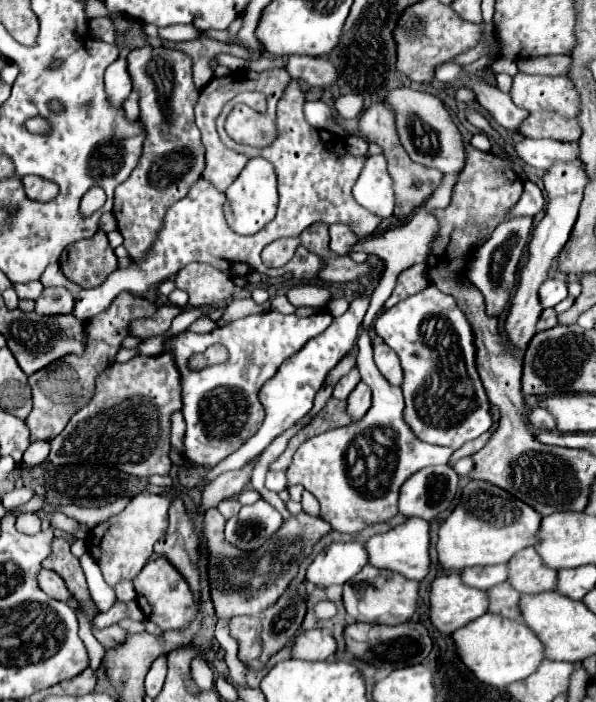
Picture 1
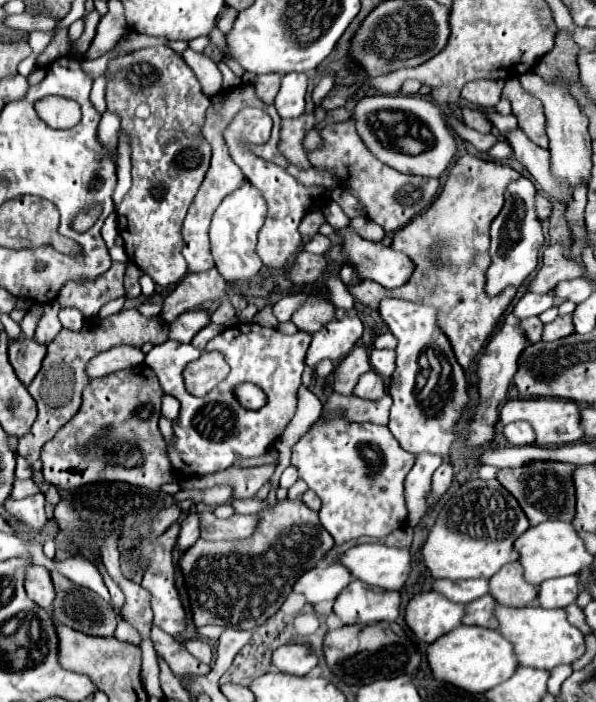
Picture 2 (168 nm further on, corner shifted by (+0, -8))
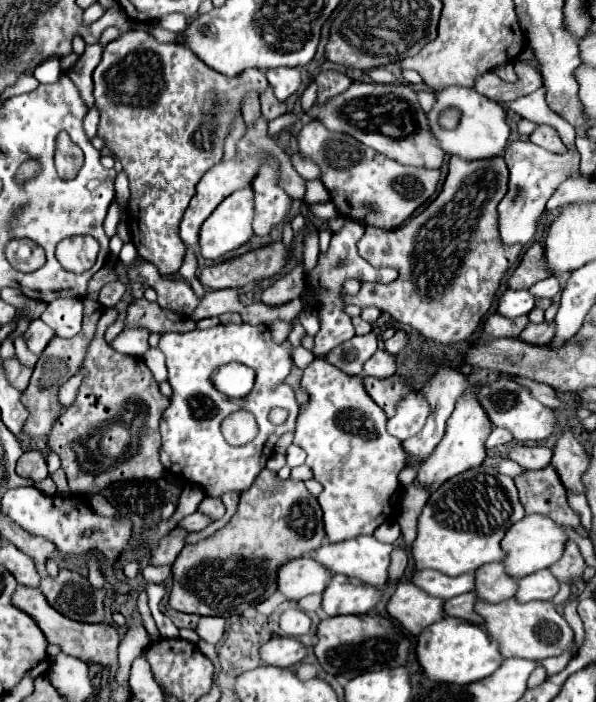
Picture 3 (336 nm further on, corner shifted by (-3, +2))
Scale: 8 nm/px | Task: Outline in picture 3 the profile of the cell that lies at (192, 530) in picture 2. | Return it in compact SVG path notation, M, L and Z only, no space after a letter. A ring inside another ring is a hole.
M175 528L173 532L169 532L169 536L163 536L157 544L157 548L153 548L153 556L151 556L151 566L165 566L165 564L173 564L177 554L181 552L181 548L185 546L183 538L185 538L185 530L183 528Z

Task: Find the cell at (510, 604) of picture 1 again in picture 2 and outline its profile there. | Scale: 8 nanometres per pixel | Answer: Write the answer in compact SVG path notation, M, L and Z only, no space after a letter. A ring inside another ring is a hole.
M486 594L466 606L466 618L462 622L484 626L484 628L498 628L498 620L494 616L496 606L498 606L498 602L494 600L494 596Z

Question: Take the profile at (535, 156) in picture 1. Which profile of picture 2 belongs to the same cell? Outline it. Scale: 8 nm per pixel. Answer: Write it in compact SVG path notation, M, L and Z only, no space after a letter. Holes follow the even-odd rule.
M498 142L488 154L496 160L508 160L508 158L512 158L512 148L506 142Z

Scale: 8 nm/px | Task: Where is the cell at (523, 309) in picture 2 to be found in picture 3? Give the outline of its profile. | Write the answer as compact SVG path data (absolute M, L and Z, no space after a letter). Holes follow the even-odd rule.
M505 290L497 302L497 314L517 318L529 314L535 306L535 298L527 290Z

